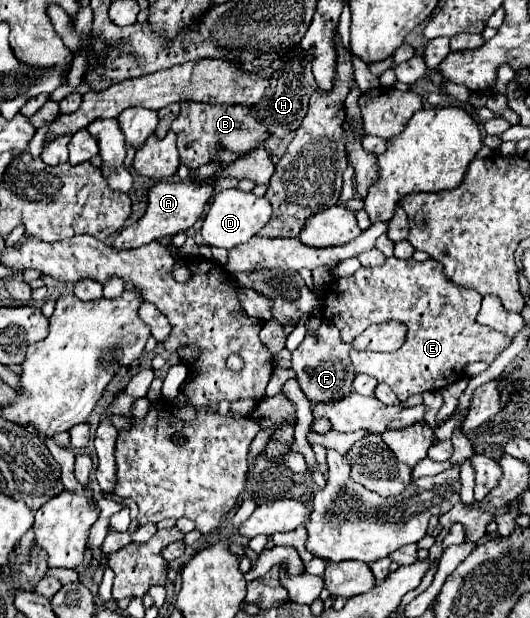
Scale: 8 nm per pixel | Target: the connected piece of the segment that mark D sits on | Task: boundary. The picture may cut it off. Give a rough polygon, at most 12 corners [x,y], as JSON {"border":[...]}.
{"border":[[236,188],[212,202],[200,234],[230,250],[270,220],[266,198]]}

